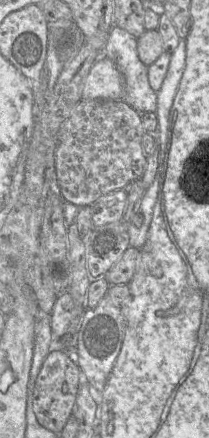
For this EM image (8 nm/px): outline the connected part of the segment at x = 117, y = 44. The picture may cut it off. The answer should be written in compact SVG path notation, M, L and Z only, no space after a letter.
M114 25L108 35L108 40L103 48L103 55L114 62L125 84L123 100L138 112L156 112L157 93L150 87L148 80L148 66L142 63L137 52L137 38L126 30Z

